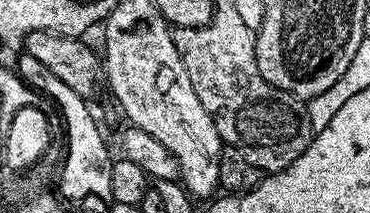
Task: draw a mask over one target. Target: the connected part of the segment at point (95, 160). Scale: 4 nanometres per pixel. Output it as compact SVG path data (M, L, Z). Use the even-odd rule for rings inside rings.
M23 56L20 57L17 73L34 91L46 96L57 110L62 114L65 123L66 139L65 148L70 153L70 161L67 168L67 179L64 181L65 192L75 194L110 194L110 172L113 163L112 156L107 155L107 144L103 140L103 134L91 115L88 103L69 84L61 84L53 72L45 68L45 64L37 64L37 60Z

